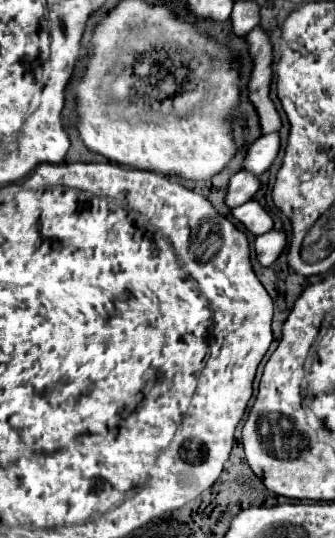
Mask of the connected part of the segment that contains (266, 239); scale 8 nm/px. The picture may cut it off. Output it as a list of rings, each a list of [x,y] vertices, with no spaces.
[[[269,231],[255,239],[255,255],[263,267],[269,267],[285,247],[285,233],[283,231]]]

